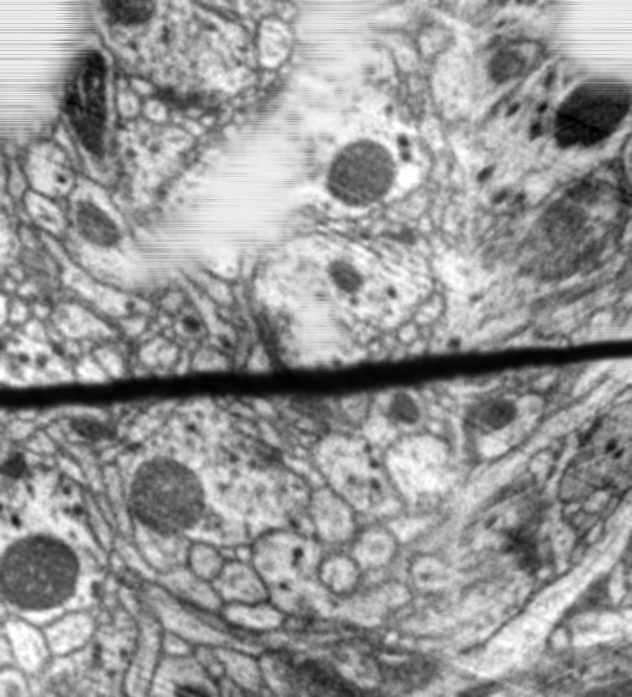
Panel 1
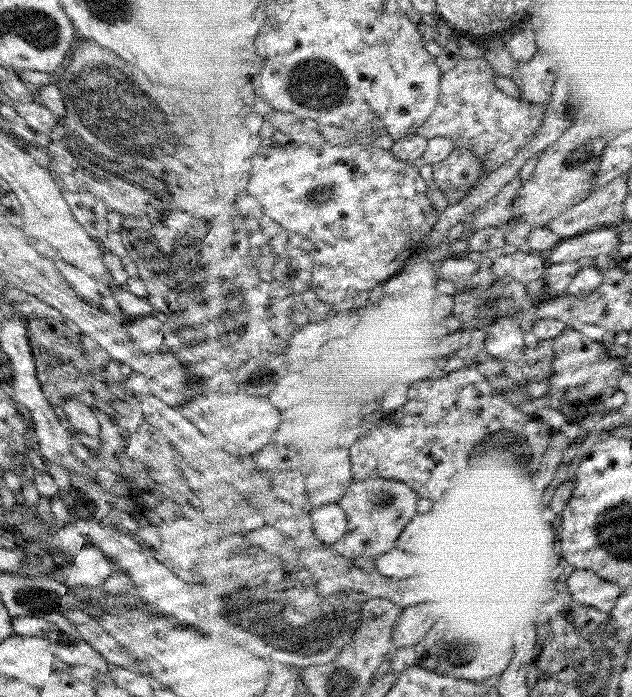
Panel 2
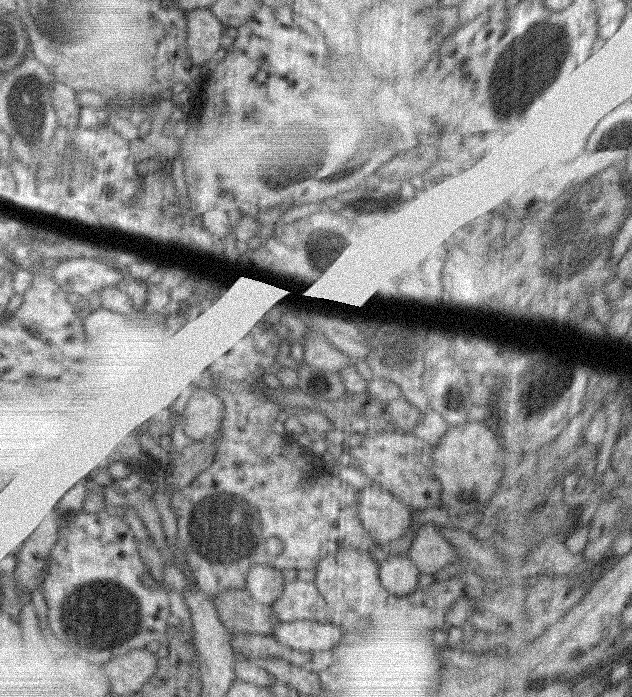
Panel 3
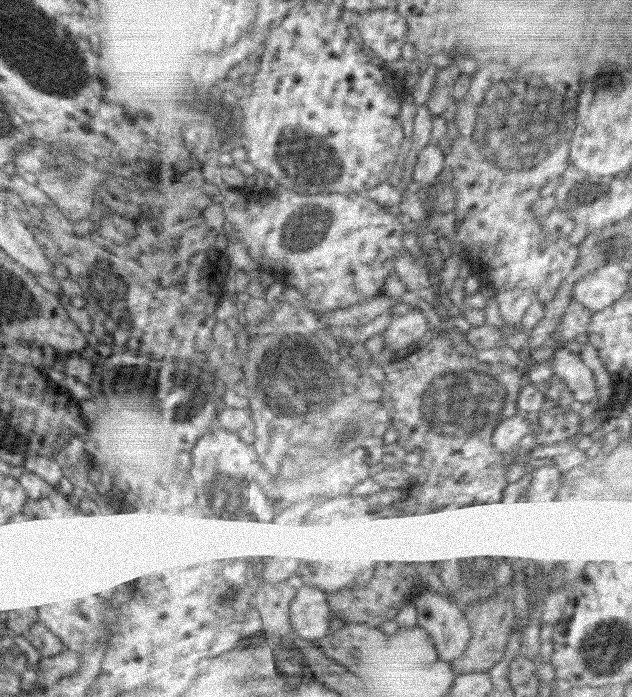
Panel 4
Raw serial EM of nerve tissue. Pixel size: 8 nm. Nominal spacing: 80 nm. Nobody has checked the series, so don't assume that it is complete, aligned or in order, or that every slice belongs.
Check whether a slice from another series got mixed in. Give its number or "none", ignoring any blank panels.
none

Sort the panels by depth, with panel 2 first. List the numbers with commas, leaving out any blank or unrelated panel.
2, 1, 3, 4

